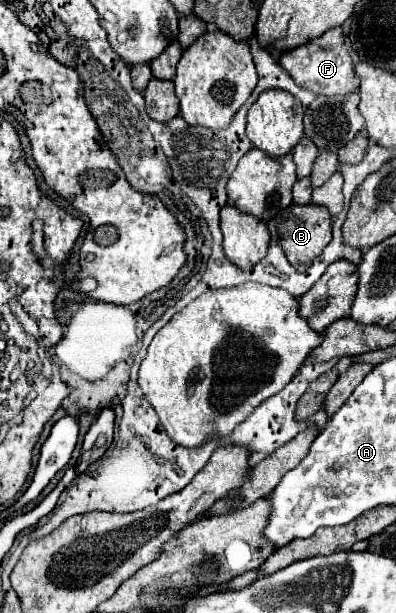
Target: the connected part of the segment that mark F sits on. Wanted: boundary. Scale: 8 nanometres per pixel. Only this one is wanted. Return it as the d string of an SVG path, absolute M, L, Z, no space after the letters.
M333 28L327 30L323 36L287 52L281 56L281 64L283 68L291 74L291 78L297 82L297 86L311 90L315 94L323 94L323 96L345 96L345 94L353 94L359 88L359 80L353 72L351 66L351 56L343 44L345 36L341 28Z

